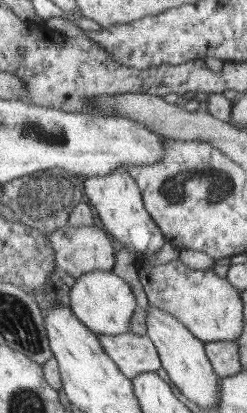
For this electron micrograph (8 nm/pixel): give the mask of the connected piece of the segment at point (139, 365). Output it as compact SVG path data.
M134 331L122 335L98 334L108 355L116 361L130 379L142 373L158 371L164 367L162 355L150 335Z

